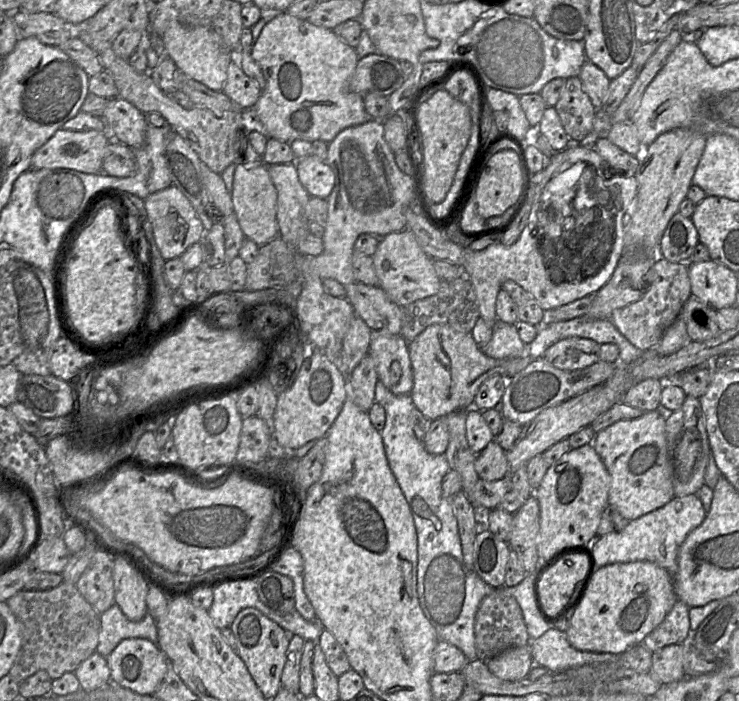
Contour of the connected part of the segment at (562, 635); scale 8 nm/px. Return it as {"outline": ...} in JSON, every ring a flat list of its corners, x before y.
{"outline":[[552,625,538,639,531,640,528,645,535,659,535,664,547,668,550,672,566,671,587,664,618,662,621,655,580,651,573,648,566,632]]}

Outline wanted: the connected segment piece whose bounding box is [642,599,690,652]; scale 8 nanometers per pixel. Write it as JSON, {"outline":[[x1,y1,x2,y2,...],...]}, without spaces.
{"outline":[[677,600,664,620,643,640,642,644,655,652,671,644,683,643,690,635,689,607]]}

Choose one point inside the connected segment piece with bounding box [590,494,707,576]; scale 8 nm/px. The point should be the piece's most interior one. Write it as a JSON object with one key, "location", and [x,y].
{"location":[656,536]}

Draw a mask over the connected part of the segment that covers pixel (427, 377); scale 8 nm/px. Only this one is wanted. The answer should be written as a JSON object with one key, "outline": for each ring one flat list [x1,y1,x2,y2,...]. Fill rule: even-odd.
{"outline":[[444,324,428,326,408,343,408,350,413,371,410,397,421,414,431,421,458,410,470,410,477,391,485,380,494,375,511,379,534,360,530,356,491,358,478,347,471,333]]}

